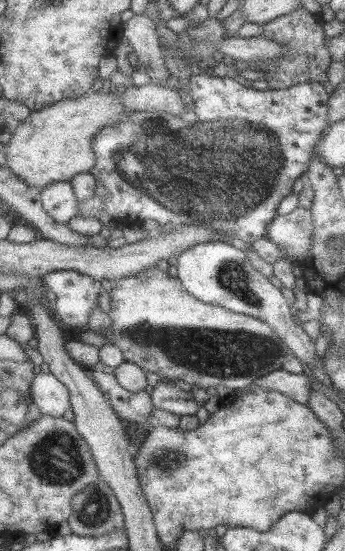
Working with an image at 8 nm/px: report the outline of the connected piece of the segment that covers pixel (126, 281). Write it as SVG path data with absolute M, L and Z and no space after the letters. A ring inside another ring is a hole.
M157 265L136 276L115 279L107 286L112 299L111 312L107 314L111 326L99 333L107 337L109 344L115 344L127 361L137 364L146 372L152 371L167 379L182 379L203 389L224 385L236 390L249 388L255 380L281 369L290 356L287 344L277 333L273 333L267 323L199 301L183 287L179 278Z

